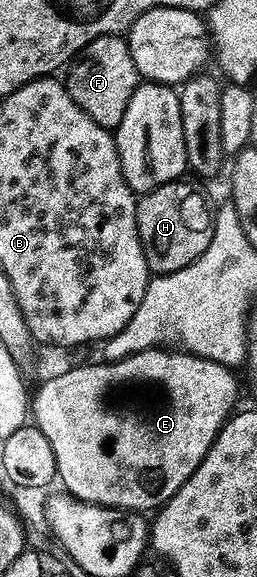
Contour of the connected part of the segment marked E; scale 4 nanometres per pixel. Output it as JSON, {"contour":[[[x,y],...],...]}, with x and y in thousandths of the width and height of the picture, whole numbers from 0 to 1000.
{"contour":[[[595,603],[556,607],[533,614],[482,614],[455,627],[374,627],[362,634],[296,634],[284,641],[249,641],[237,648],[218,648],[206,655],[187,655],[156,671],[140,683],[117,690],[117,724],[136,737],[156,740],[156,747],[195,763],[195,776],[210,776],[210,797],[218,799],[218,820],[226,835],[237,835],[245,847],[276,856],[284,863],[311,863],[327,870],[362,870],[370,877],[428,877],[444,884],[471,887],[580,887],[603,886],[665,867],[724,839],[724,832],[786,804],[802,783],[833,769],[833,763],[856,754],[856,745],[887,730],[895,719],[922,709],[918,688],[934,683],[934,669],[918,664],[907,636],[868,634],[856,627],[837,627],[813,620],[774,620],[767,614],[728,610],[685,610],[665,614],[654,603]]]}

